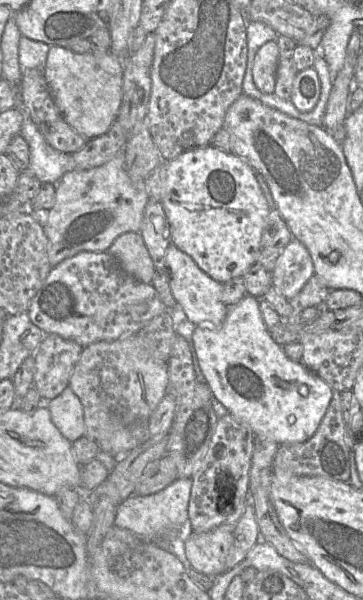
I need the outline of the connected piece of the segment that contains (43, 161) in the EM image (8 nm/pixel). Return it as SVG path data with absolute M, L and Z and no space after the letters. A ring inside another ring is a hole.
M22 108L23 121L20 135L27 142L30 163L27 174L35 176L42 184L56 184L62 176L76 169L72 154L52 148L31 120L28 111Z

